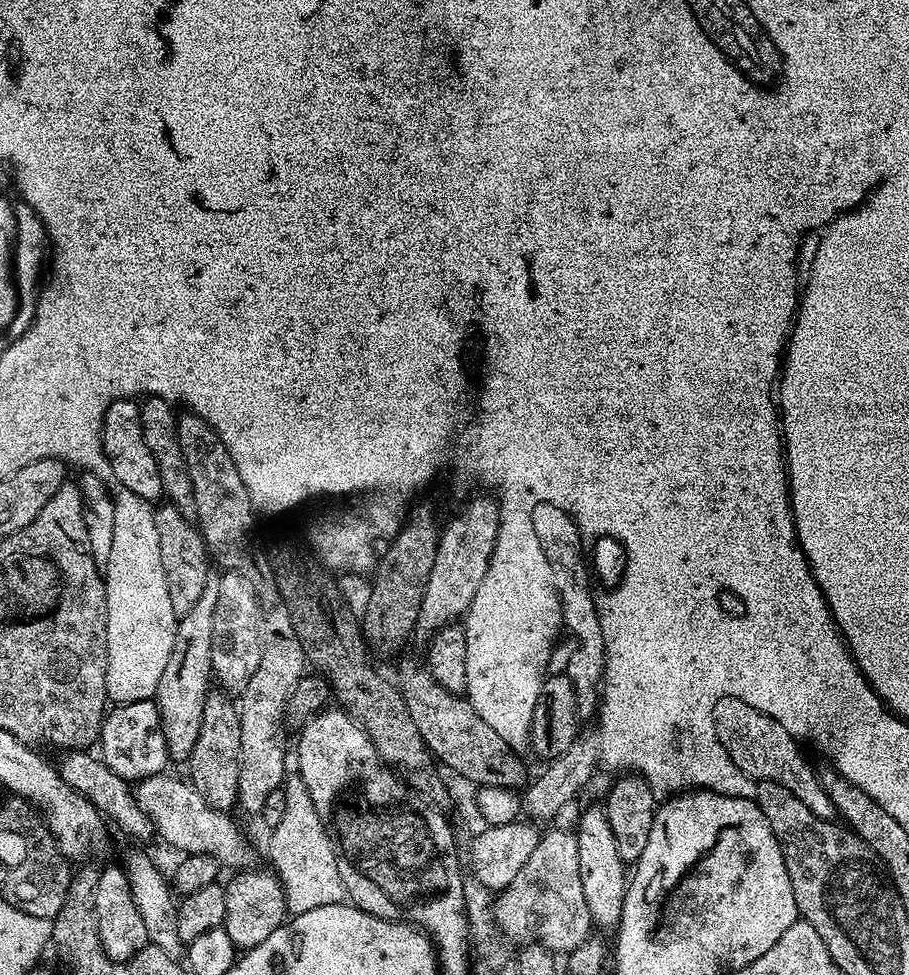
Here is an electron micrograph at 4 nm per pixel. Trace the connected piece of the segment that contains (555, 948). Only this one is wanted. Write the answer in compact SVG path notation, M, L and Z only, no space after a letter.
M555 826L549 828L549 832L545 831L541 835L538 846L534 846L534 854L530 854L526 866L518 870L514 882L510 882L510 886L503 888L495 897L492 909L496 915L496 925L509 941L520 946L535 942L550 949L553 954L567 954L586 939L594 925L590 918L590 906L586 906L586 898L582 894L582 878L578 874L578 842L575 835Z

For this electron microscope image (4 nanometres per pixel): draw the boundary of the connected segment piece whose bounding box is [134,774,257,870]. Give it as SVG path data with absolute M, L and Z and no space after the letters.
M161 774L159 776L147 776L145 780L135 781L134 795L138 806L152 819L152 827L158 836L161 836L168 844L173 844L176 848L181 848L181 853L206 854L212 856L216 861L228 870L248 870L257 863L256 852L244 841L242 833L236 829L236 824L231 820L228 812L219 812L216 808L204 801L202 794L187 779L179 780L176 776Z

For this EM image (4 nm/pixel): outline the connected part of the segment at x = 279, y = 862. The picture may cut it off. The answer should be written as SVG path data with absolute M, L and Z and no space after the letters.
M289 775L282 787L286 808L276 828L271 829L272 841L268 844L268 856L272 859L271 867L280 877L280 885L284 888L287 911L295 914L318 910L318 906L339 904L345 899L342 878L338 874L334 846L330 842L328 831L324 829L324 823L318 818L318 810L314 810L314 802L310 802L310 794L299 775Z

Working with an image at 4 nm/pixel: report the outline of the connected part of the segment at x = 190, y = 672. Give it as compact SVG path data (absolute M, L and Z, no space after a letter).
M210 586L203 587L191 610L172 629L172 637L166 650L166 658L162 660L162 667L152 683L147 704L152 709L156 733L162 741L166 742L166 750L173 761L187 761L192 754L192 747L196 741L196 731L200 728L200 719L204 717L206 701L204 695L210 692L208 678L209 665L209 621L212 613L214 592Z

